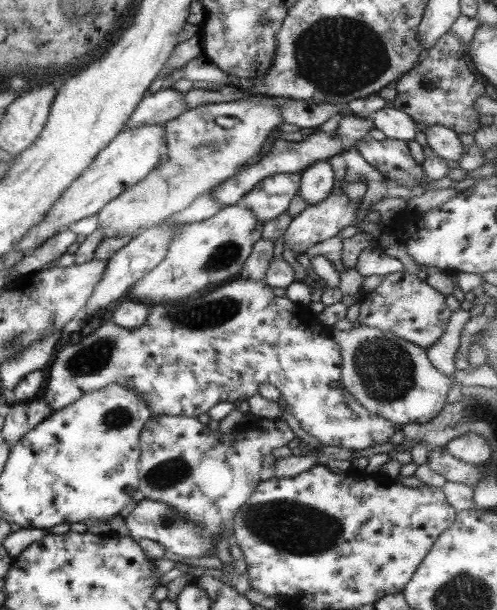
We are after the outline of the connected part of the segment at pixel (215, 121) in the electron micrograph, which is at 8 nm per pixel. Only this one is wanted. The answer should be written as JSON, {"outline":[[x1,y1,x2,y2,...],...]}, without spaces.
{"outline":[[267,98,207,103,186,109,168,120,164,123,167,148,164,162,155,165,143,180,120,192,97,212,102,241,117,233,133,235,141,229,159,225,187,208,201,194,212,192,245,168,247,160,261,155,266,136,281,123,277,99,275,102]]}

